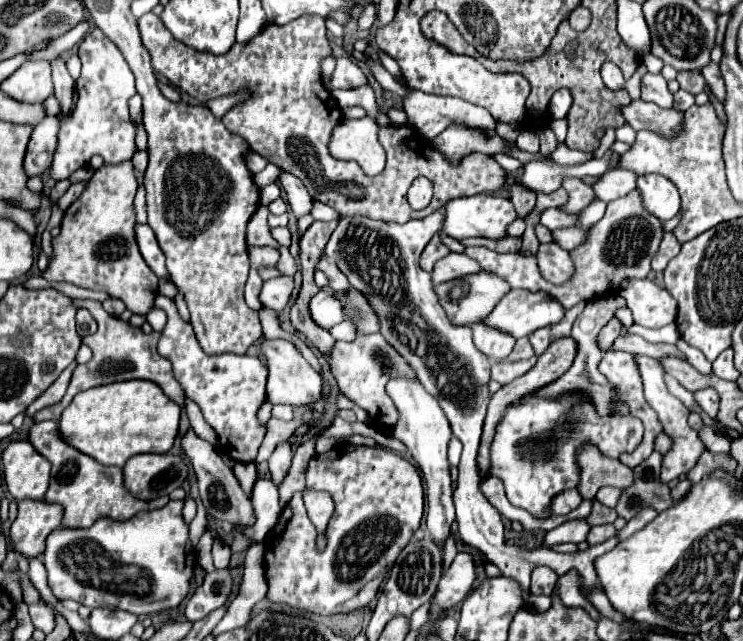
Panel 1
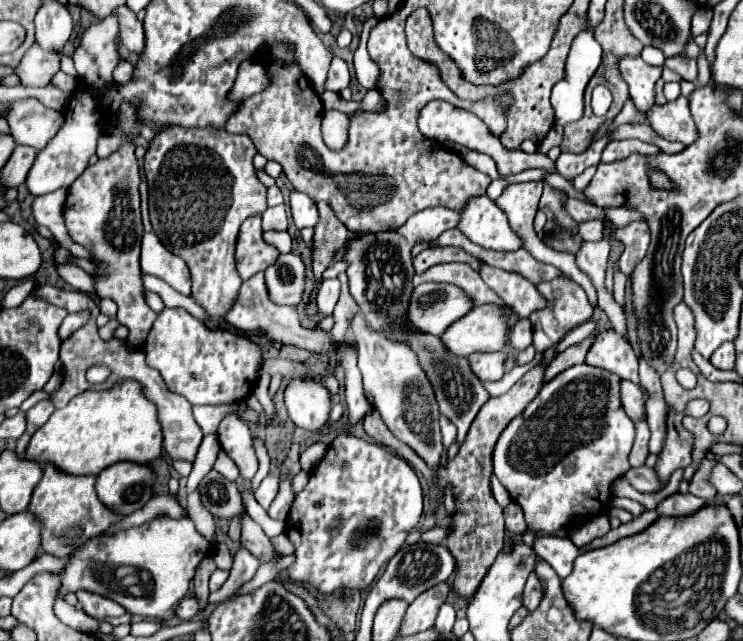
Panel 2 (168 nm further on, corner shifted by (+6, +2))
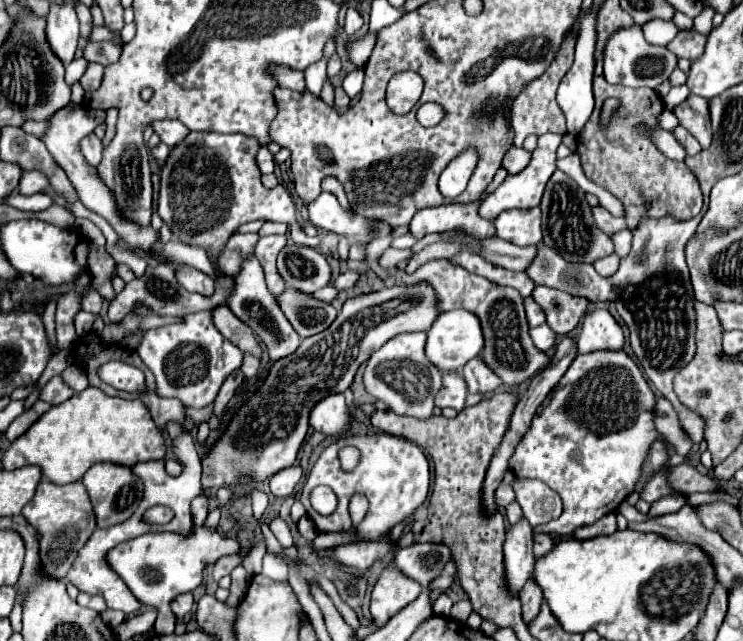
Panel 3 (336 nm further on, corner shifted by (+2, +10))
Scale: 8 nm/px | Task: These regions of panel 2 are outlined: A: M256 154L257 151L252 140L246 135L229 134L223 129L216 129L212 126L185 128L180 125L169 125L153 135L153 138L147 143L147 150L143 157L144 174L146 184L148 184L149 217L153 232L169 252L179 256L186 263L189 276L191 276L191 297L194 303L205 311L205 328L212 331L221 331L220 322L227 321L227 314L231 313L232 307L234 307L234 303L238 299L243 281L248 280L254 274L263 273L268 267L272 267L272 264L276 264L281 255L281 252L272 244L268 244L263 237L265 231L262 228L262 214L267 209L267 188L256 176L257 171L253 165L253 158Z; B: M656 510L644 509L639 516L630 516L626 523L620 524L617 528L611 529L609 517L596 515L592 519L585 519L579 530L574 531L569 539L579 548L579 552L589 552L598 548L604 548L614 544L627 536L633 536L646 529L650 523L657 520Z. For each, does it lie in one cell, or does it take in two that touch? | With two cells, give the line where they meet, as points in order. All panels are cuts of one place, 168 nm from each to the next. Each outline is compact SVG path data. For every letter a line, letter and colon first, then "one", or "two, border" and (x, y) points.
A: two, border (261, 215), (250, 215), (238, 229), (234, 260), (235, 268), (243, 280)
B: two, border (610, 528), (604, 535), (592, 539), (579, 548)

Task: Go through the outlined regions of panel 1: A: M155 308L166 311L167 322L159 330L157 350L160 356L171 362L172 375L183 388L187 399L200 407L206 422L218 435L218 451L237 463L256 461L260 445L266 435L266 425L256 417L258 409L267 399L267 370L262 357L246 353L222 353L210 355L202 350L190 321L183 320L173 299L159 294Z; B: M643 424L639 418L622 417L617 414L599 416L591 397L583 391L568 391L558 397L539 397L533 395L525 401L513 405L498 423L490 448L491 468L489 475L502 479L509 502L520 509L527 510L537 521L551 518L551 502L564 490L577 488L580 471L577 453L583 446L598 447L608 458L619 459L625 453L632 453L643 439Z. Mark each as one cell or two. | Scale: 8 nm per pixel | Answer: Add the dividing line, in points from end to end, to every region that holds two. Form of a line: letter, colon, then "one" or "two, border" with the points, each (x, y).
A: one
B: one

